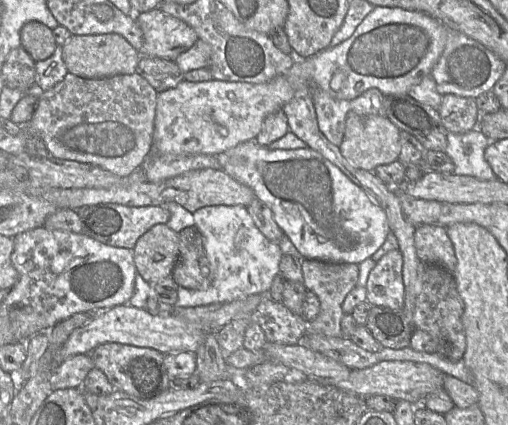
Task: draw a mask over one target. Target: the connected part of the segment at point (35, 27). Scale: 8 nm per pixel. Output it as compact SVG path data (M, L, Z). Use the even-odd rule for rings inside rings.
M29 21L21 29L21 46L37 61L51 57L57 43L53 30L40 21Z

